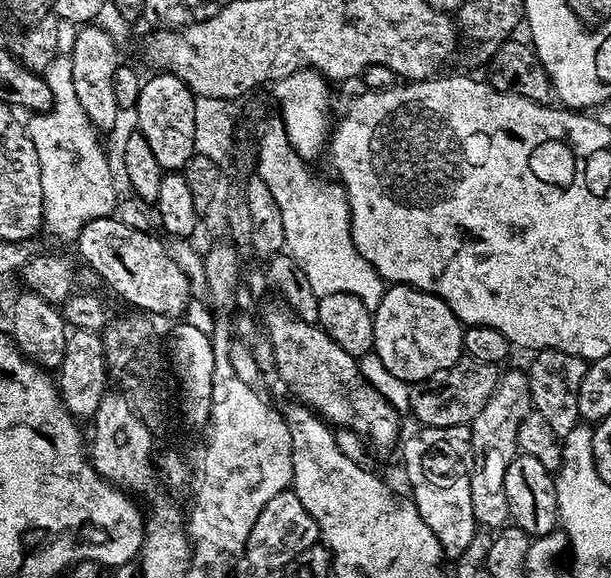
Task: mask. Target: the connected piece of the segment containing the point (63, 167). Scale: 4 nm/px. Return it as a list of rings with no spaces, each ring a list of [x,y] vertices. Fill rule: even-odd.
[[[58,53],[45,71],[49,90],[53,92],[51,108],[35,112],[26,119],[27,135],[37,148],[41,164],[43,220],[46,229],[59,238],[74,239],[89,220],[109,218],[116,213],[115,174],[111,162],[99,143],[100,135],[91,125],[77,92],[73,89],[73,64],[66,54]]]

